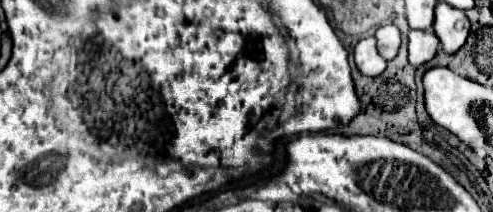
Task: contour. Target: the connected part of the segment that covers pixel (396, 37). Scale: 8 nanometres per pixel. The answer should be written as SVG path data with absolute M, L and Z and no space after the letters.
M388 24L388 26L380 26L376 30L376 50L384 60L392 60L400 48L400 32L396 26Z

